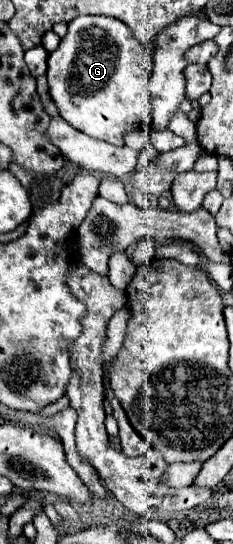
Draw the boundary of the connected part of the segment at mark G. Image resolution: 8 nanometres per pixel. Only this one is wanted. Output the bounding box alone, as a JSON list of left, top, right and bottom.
[48,16,152,146]

